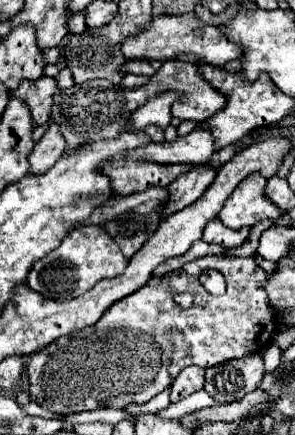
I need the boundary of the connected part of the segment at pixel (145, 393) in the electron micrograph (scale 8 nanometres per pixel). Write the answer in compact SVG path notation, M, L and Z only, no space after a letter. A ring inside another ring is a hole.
M212 255L212 257L186 263L180 271L172 273L170 277L152 279L148 285L144 285L136 293L110 305L96 325L76 331L70 337L60 337L54 343L46 345L44 349L36 351L30 357L30 363L26 367L28 381L30 381L30 401L38 403L44 409L50 409L52 413L60 417L66 417L72 413L96 411L102 407L124 409L132 403L144 405L154 395L170 387L172 381L178 377L178 373L188 365L206 369L228 359L238 359L248 353L258 353L258 349L270 343L272 335L278 331L276 313L266 303L266 293L262 289L266 277L268 277L266 271L262 271L256 265L254 257L240 259L240 257ZM204 269L216 269L224 275L226 285L228 285L224 295L214 297L206 293L206 289L198 281ZM176 291L188 291L194 297L192 307L182 309L180 305L176 305L172 301L172 295Z

